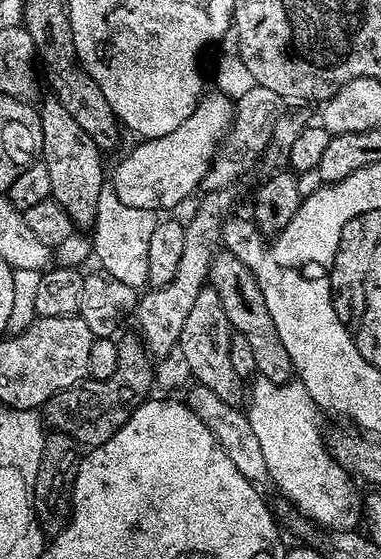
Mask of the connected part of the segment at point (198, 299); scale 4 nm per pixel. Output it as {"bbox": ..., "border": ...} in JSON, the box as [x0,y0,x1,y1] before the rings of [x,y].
{"bbox":[179,288,247,407],"border":[[[211,288],[201,290],[199,296],[195,296],[195,304],[183,324],[179,349],[187,360],[192,377],[200,385],[211,388],[211,392],[215,392],[215,396],[219,396],[226,404],[240,407],[247,398],[247,382],[239,376],[239,372],[235,372],[231,364],[230,337],[231,327],[227,320],[227,312],[223,312],[219,292]]]}

